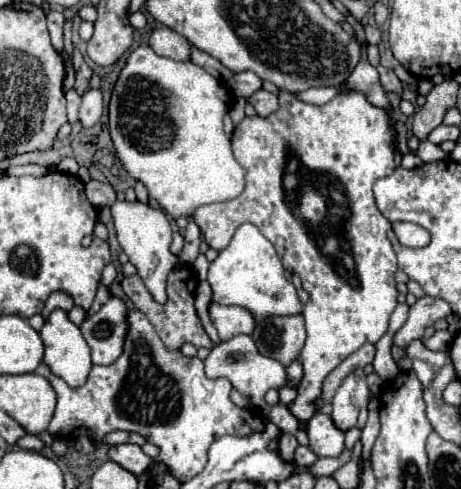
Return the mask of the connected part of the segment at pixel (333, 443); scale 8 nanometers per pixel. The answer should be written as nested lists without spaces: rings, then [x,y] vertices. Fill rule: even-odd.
[[[316,413],[308,425],[306,433],[310,437],[310,449],[318,457],[338,457],[344,449],[344,433],[334,427],[330,415]]]

